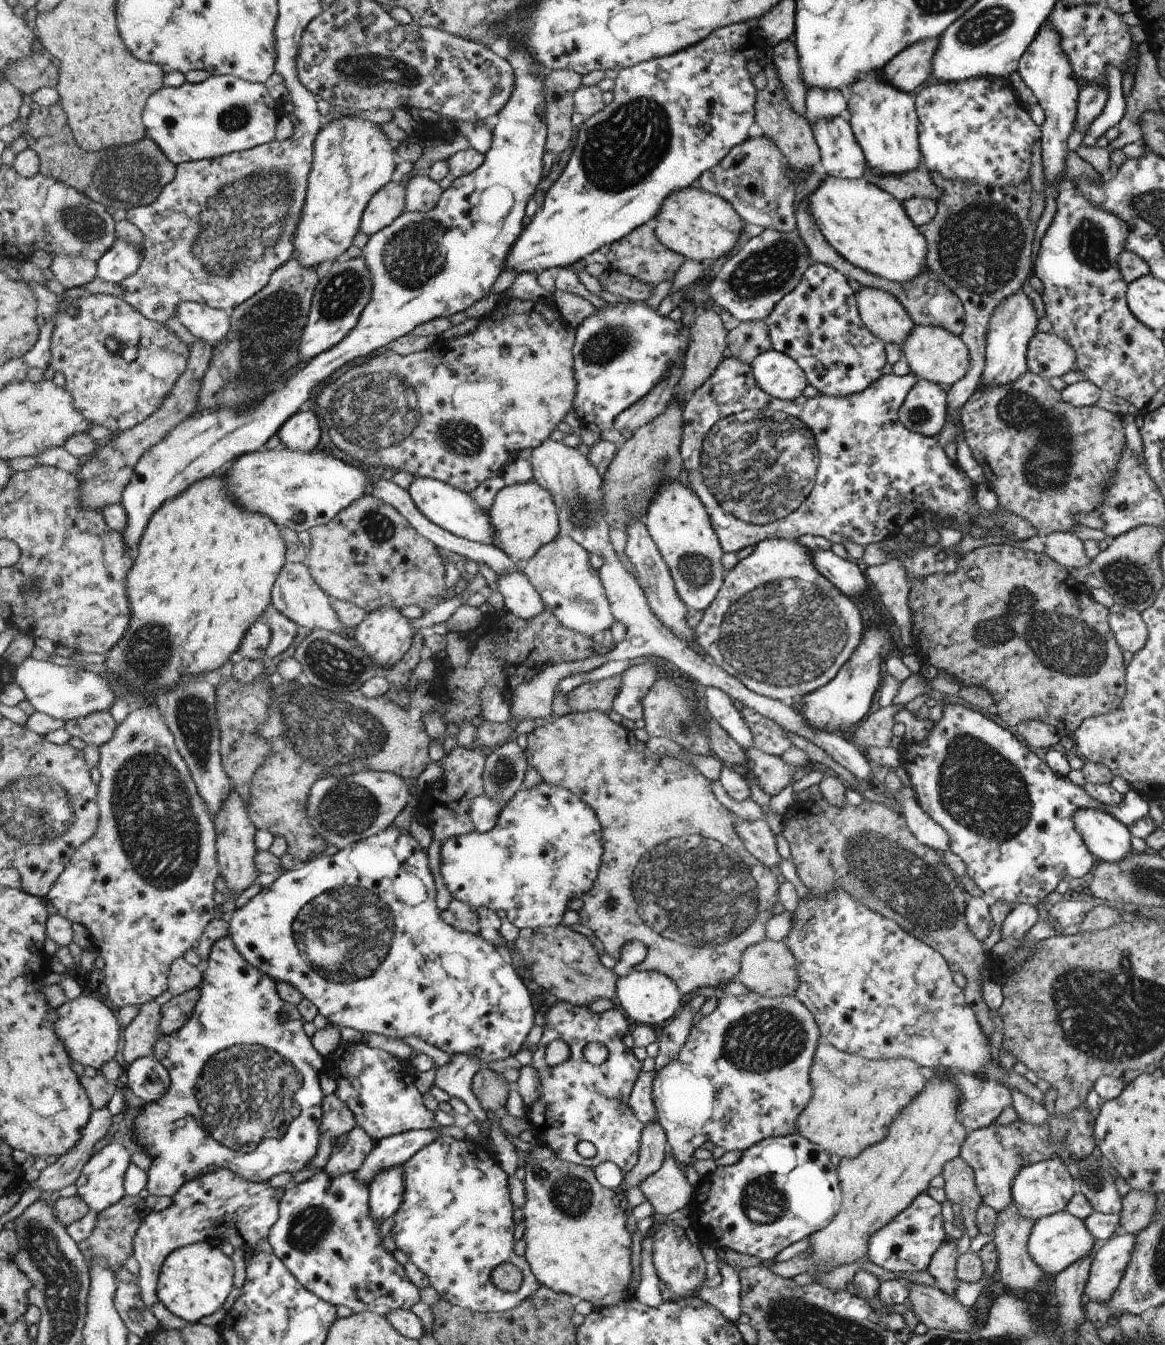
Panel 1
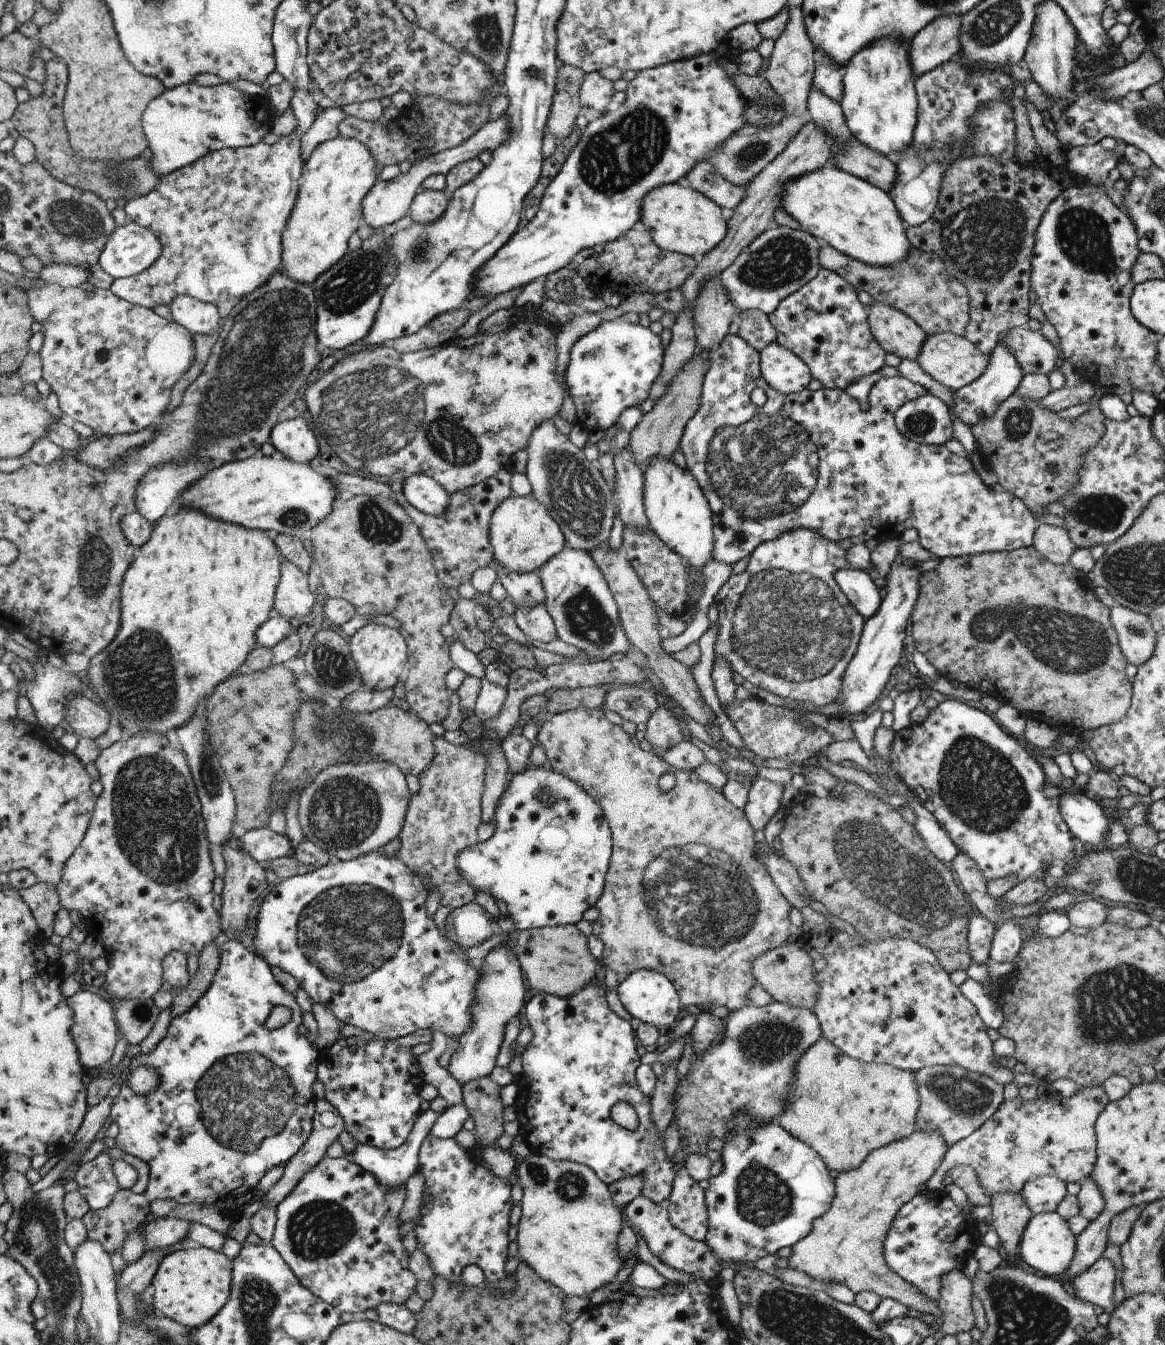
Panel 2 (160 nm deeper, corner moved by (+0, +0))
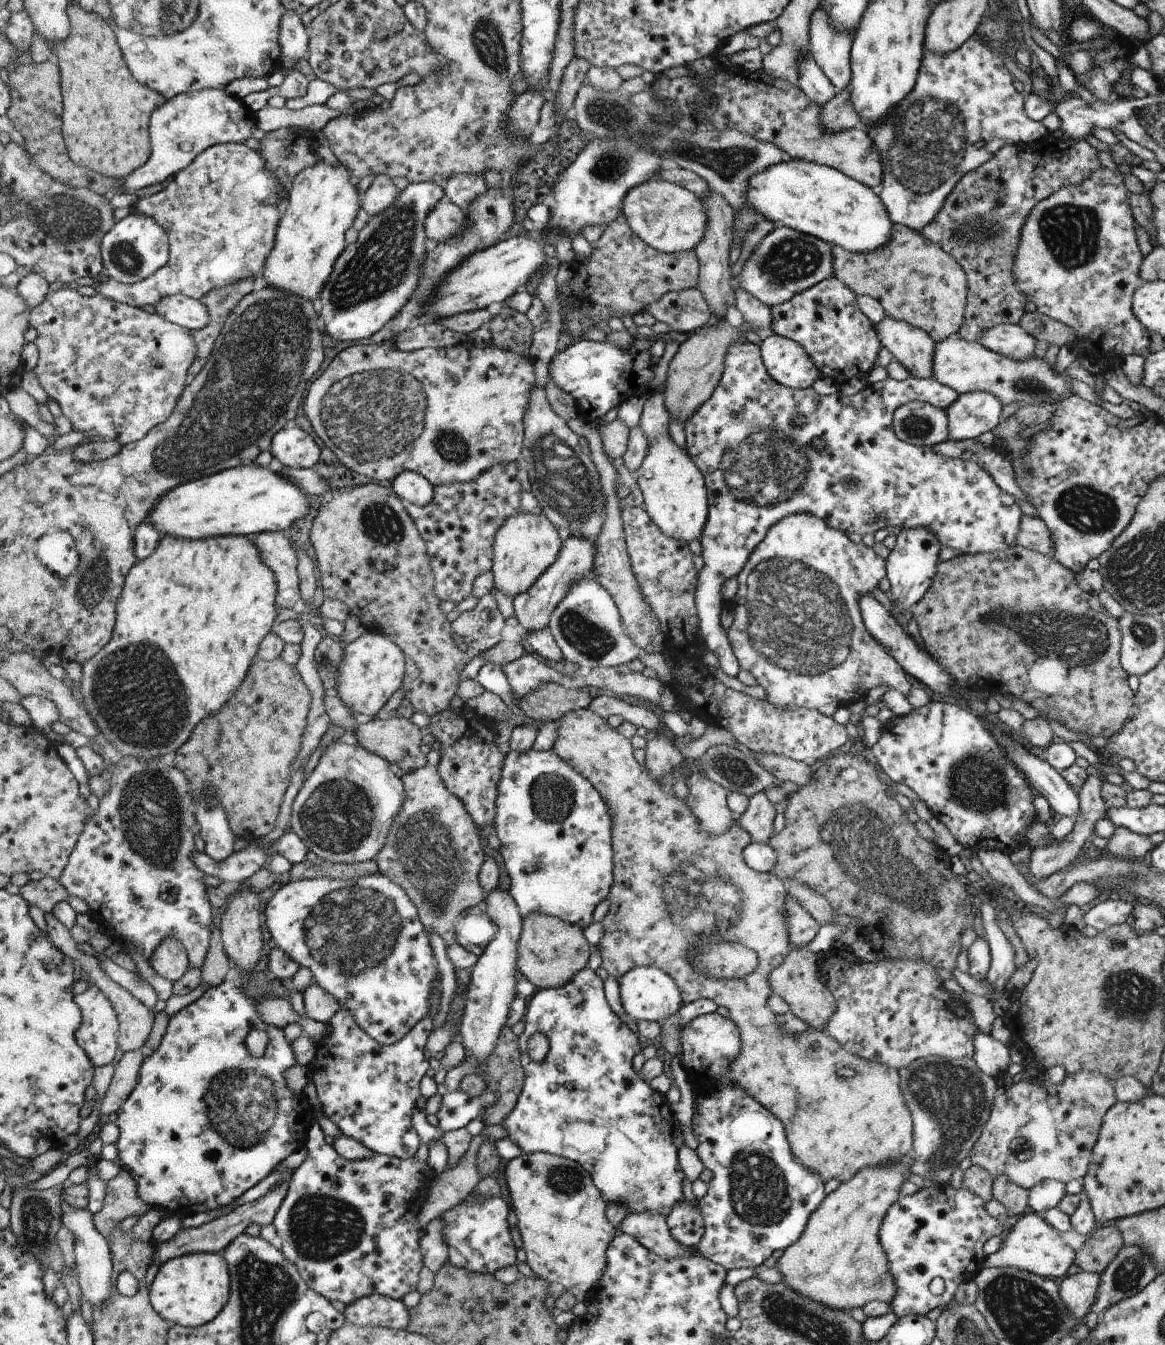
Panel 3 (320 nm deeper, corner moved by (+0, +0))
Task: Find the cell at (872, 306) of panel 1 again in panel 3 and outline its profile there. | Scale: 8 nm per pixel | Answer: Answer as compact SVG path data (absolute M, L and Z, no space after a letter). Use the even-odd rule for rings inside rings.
M888 316L877 328L882 344L912 377L933 378L936 341L929 333Z

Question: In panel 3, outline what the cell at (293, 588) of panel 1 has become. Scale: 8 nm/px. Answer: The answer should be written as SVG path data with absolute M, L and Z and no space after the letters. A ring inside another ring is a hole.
M266 531L254 538L261 559L273 569L277 579L277 601L280 607L301 606L300 572L296 544L284 537L284 531Z

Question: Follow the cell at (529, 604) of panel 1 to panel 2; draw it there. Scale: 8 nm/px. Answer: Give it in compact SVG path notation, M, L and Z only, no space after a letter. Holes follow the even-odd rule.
M544 604L538 607L518 607L516 605L515 621L518 628L530 640L548 644L557 638L554 621Z

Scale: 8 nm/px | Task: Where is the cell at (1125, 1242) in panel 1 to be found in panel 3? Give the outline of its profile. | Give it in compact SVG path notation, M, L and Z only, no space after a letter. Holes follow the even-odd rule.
M1082 1271L1058 1282L1063 1306L1075 1316L1076 1320L1084 1320L1091 1310L1098 1295L1100 1281L1101 1276L1098 1273Z

